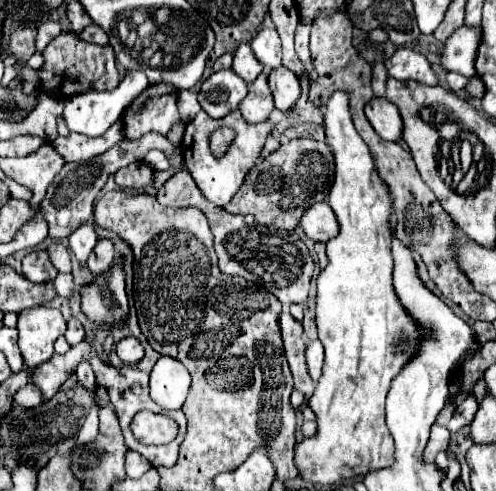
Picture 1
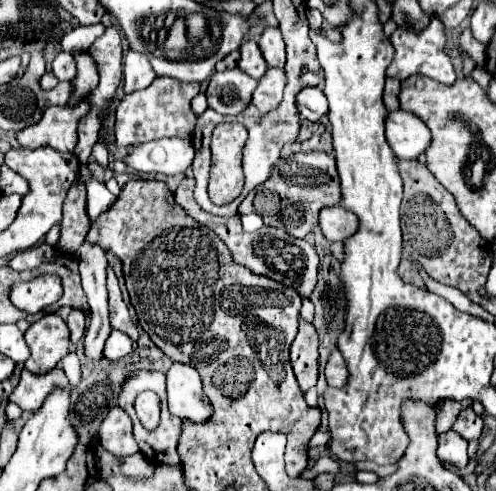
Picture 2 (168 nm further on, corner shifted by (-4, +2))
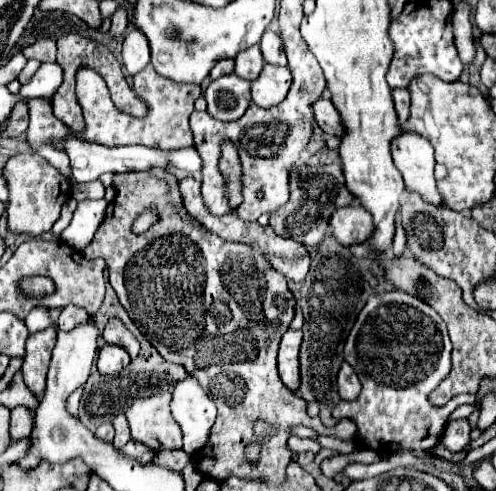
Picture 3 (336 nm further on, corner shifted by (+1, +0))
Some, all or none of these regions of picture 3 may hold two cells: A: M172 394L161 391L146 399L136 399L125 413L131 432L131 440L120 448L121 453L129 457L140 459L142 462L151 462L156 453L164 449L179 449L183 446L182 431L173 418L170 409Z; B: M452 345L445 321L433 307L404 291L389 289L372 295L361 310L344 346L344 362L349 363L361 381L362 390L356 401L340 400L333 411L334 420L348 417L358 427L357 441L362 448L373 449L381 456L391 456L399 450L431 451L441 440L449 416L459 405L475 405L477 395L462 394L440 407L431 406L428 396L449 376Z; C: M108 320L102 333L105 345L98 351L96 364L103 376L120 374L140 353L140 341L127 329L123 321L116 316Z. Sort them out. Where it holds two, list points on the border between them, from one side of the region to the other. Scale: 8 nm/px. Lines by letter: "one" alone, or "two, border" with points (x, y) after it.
A: two, border (132, 439), (146, 444), (155, 454)
B: one
C: two, border (105, 344), (120, 346), (131, 359)

